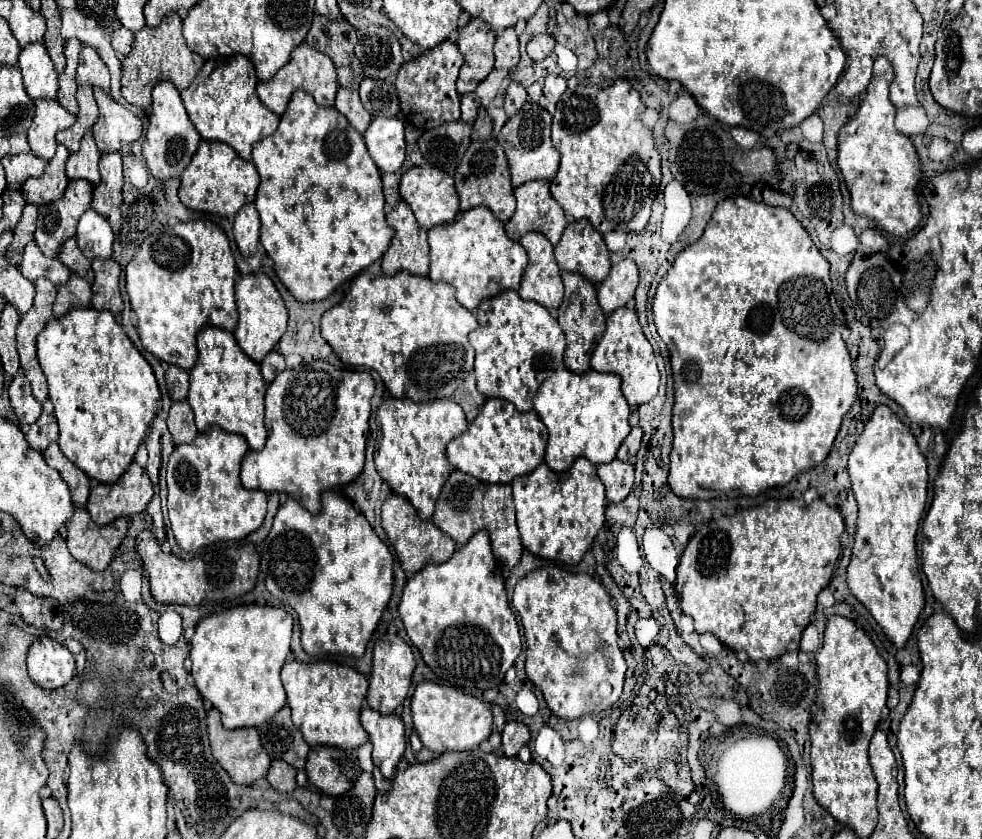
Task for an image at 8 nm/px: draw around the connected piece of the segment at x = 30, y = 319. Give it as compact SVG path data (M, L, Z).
M47 278L35 280L35 290L37 290L37 296L33 300L31 310L21 316L21 322L17 326L17 350L21 356L21 368L25 370L25 376L33 386L33 396L43 404L49 396L49 384L37 362L35 338L39 330L53 318L51 304L55 300L57 290Z

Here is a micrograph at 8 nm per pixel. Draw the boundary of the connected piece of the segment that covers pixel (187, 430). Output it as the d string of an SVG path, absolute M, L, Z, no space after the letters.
M187 400L173 402L169 416L167 416L167 426L169 426L169 432L171 432L175 444L187 444L197 436L199 430L195 426L193 410Z

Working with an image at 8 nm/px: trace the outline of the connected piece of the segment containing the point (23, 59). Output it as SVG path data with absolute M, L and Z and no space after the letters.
M43 42L29 44L21 48L19 68L23 72L25 90L33 100L55 100L57 98L57 72L51 64L51 58L43 46Z

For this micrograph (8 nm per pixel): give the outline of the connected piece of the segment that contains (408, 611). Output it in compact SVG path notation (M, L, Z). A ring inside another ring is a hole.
M477 532L467 544L463 544L447 562L425 566L419 574L413 574L401 594L399 616L405 624L407 636L419 648L427 666L443 680L457 688L489 690L503 682L505 672L515 664L521 652L521 634L517 618L509 608L509 600L503 588L503 574L497 560L491 554L491 542L487 532Z

